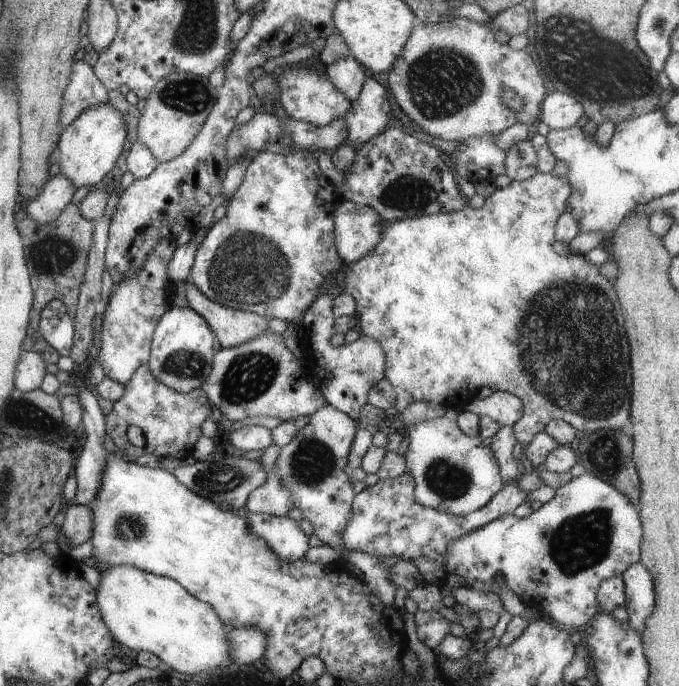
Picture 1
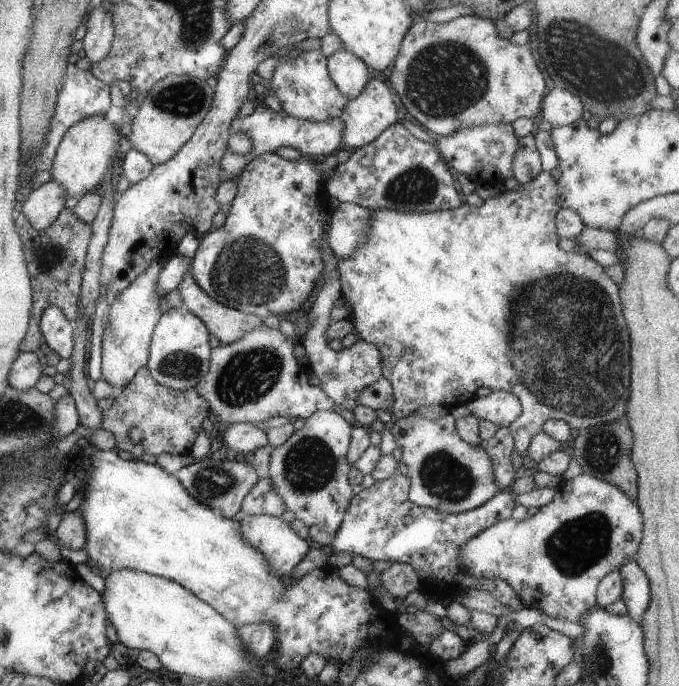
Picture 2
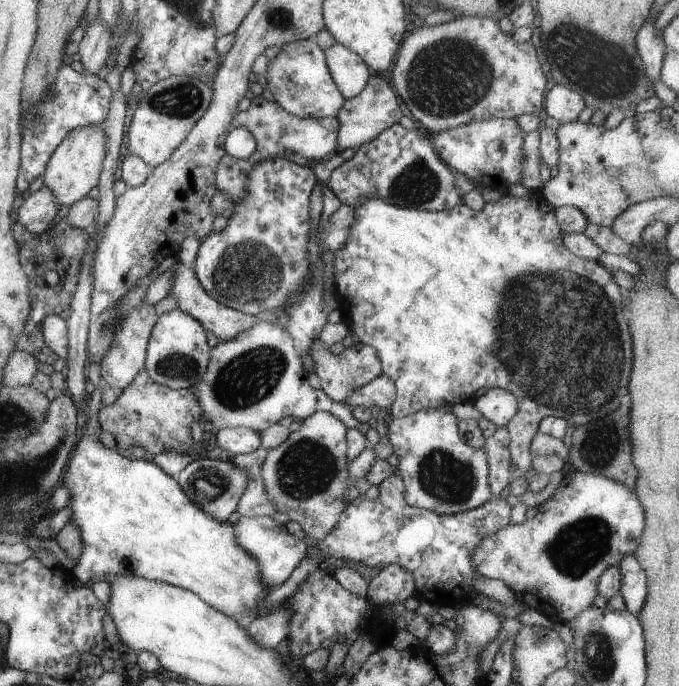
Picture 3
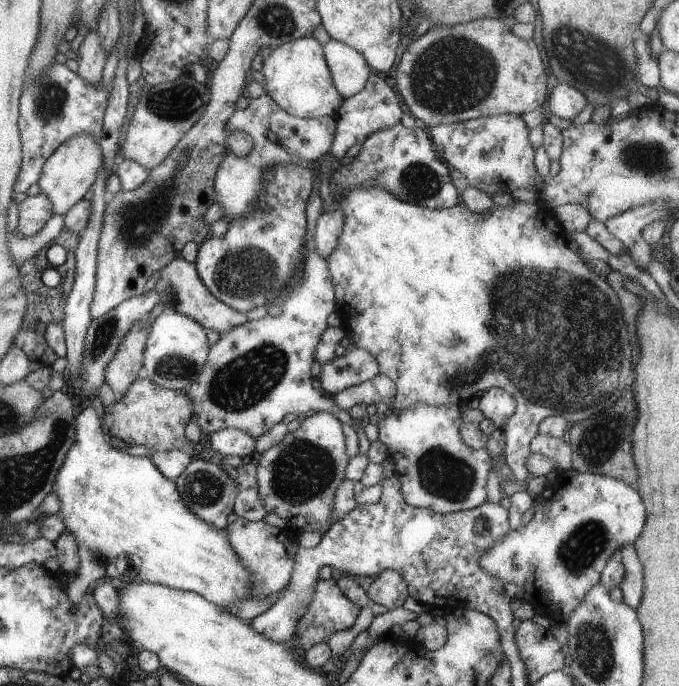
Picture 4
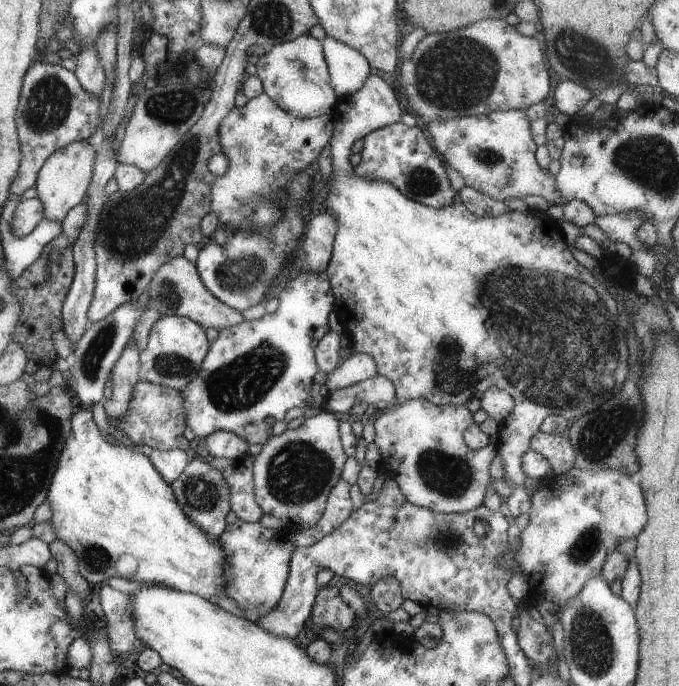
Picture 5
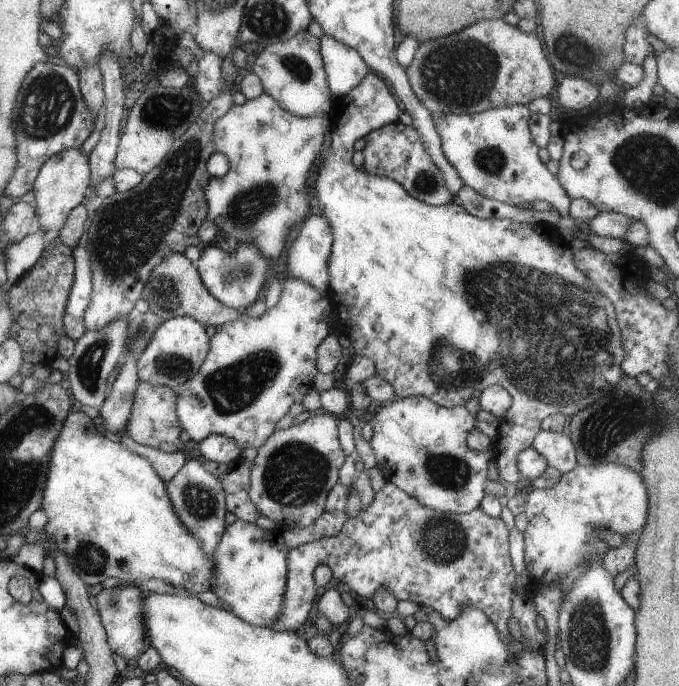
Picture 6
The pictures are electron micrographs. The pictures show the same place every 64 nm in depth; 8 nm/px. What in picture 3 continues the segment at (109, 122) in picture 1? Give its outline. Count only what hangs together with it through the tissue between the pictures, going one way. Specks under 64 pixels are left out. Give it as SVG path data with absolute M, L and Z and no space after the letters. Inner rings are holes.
M81 126L65 134L45 164L42 184L55 198L57 206L70 206L94 193L105 155L105 134L100 126Z

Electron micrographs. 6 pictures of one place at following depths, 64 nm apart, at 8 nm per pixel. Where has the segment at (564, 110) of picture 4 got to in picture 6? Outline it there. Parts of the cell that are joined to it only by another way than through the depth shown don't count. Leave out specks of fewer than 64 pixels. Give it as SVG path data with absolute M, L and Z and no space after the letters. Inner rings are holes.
M565 76L557 88L557 102L570 111L583 109L595 102L599 87L585 78Z

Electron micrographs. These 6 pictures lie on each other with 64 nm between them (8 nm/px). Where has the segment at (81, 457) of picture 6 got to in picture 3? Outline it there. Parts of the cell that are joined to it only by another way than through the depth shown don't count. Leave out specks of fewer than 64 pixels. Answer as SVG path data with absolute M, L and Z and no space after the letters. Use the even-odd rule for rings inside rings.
M102 383L90 394L85 412L83 434L77 442L71 457L66 464L66 470L60 484L67 488L69 500L67 508L71 508L69 522L77 526L81 542L81 555L77 564L69 571L73 586L85 586L91 583L91 578L99 576L121 576L119 562L125 560L131 568L135 564L133 576L143 576L145 580L159 580L197 594L208 606L223 612L225 616L235 618L236 622L246 623L255 616L253 610L267 594L259 582L259 570L255 558L251 558L245 550L235 544L233 525L228 521L217 522L195 504L191 504L187 496L181 492L179 484L154 466L152 462L135 459L129 454L117 449L105 448L98 440L98 411L102 407Z

